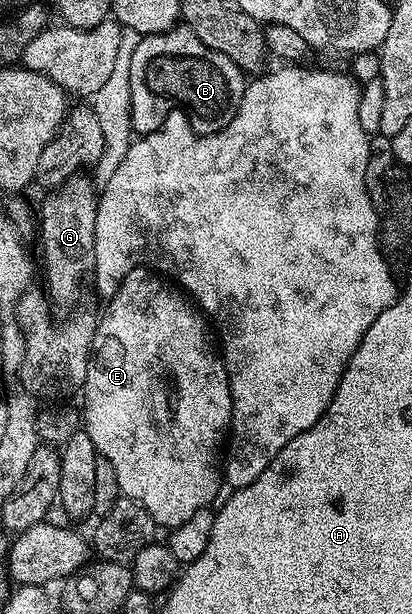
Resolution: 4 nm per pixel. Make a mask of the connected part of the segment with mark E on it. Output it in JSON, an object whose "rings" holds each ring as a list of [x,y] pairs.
{"rings":[[[148,268],[132,269],[120,282],[116,294],[109,297],[108,304],[110,304],[110,309],[107,310],[106,317],[103,320],[101,317],[94,329],[94,347],[90,354],[86,384],[80,393],[80,401],[82,400],[80,412],[84,417],[84,430],[92,438],[99,456],[112,462],[112,470],[116,470],[119,493],[125,499],[135,500],[137,504],[144,506],[144,510],[148,510],[148,514],[159,529],[169,530],[180,526],[180,522],[185,522],[187,518],[192,518],[196,510],[210,508],[216,498],[216,490],[224,483],[220,465],[224,460],[224,433],[229,429],[232,414],[230,379],[221,355],[216,351],[215,345],[214,348],[210,345],[212,332],[203,313],[177,287],[167,283],[161,275],[155,274]]]}

